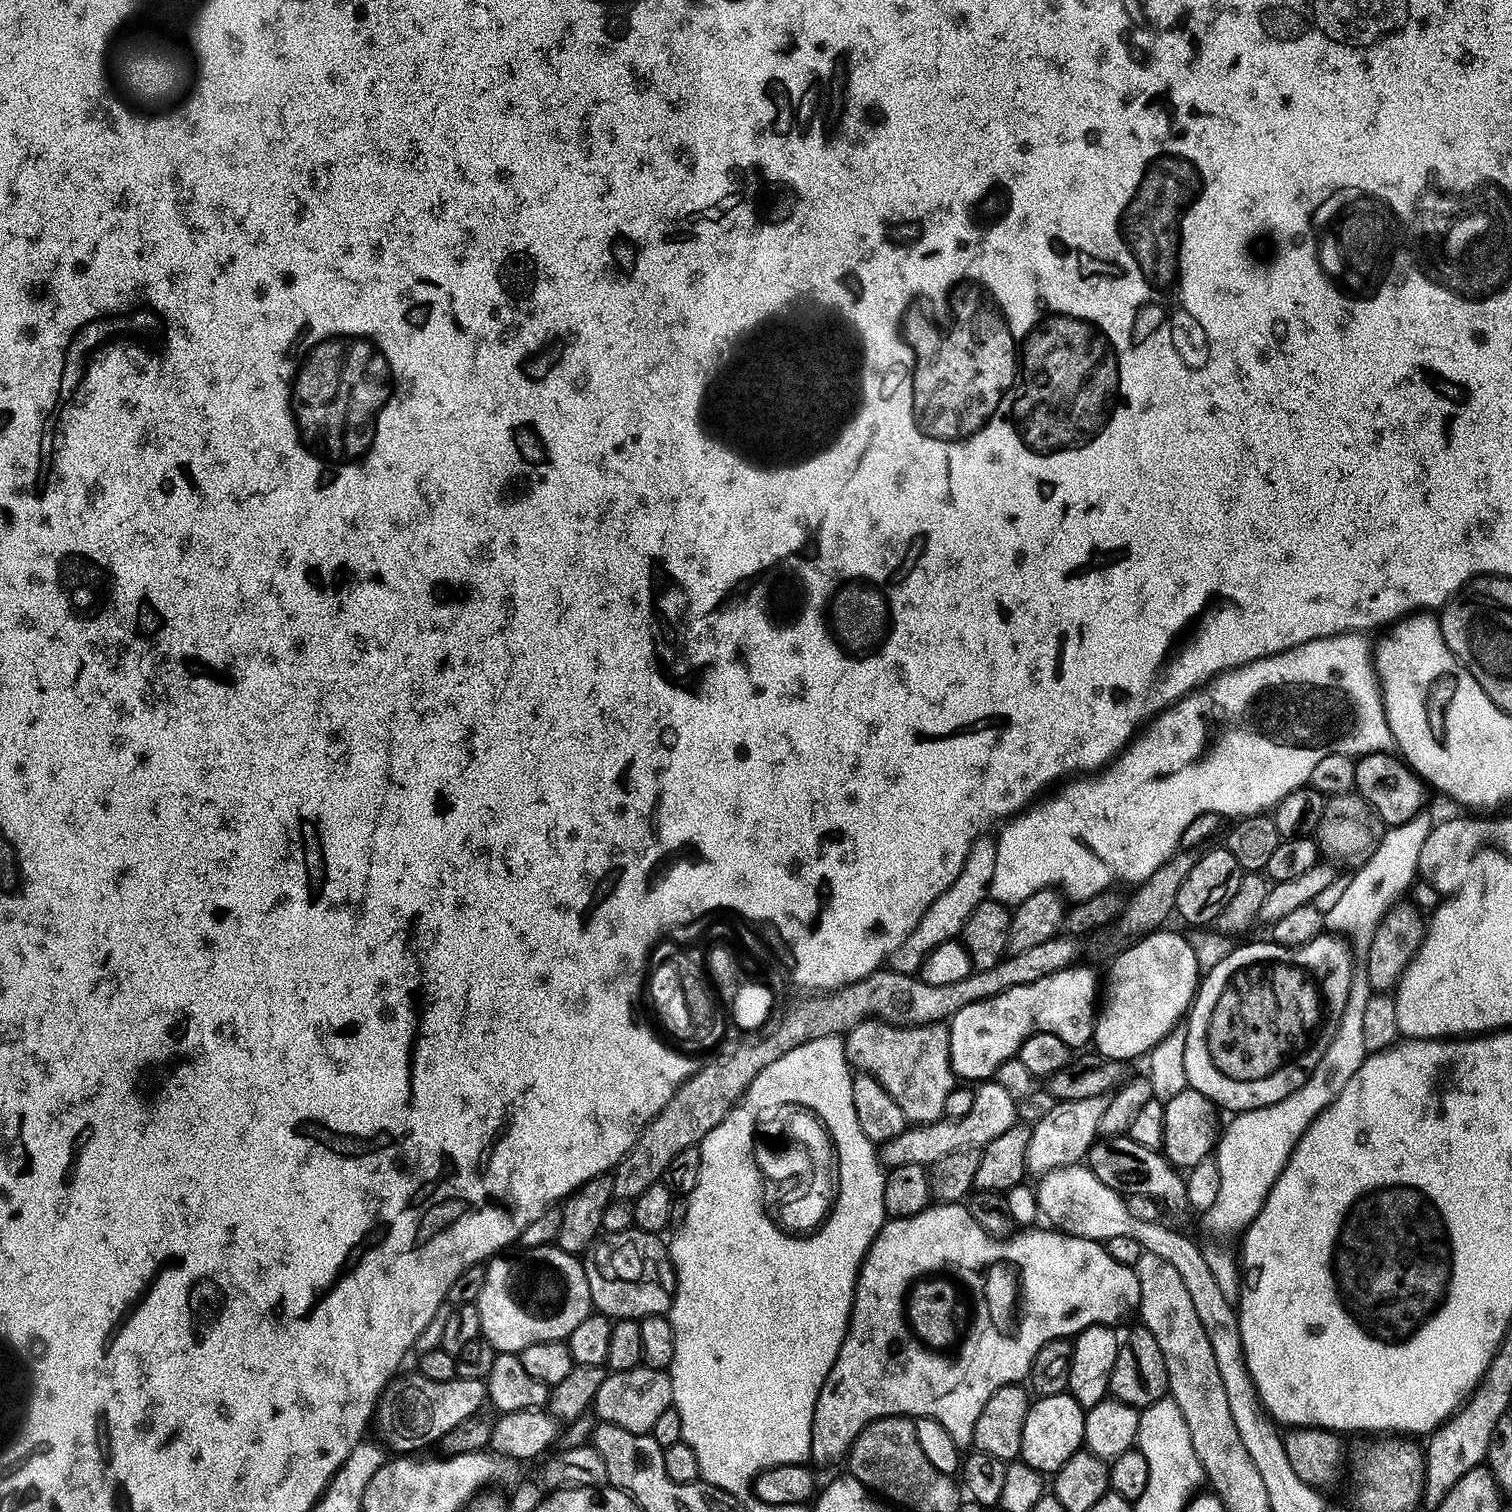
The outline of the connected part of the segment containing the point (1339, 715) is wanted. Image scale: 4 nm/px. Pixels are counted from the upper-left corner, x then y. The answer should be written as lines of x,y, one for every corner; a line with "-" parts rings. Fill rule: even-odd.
1343,632
1337,636
1327,636
1326,638
1318,638
1305,644
1299,644
1290,650
1279,652
1273,656
1262,656
1259,660
1251,660
1248,664
1241,664
1238,668
1230,668
1227,672
1212,677
1203,686
1197,687
1186,696
1179,697
1171,706
1157,712
1143,725
1139,734
1133,735
1123,751
1107,766
1099,769
1095,774
1088,774
1083,778
1069,779
1065,783
1068,784
1065,788
1057,787
1055,791
1048,794
1053,794
1053,796
1045,795
1043,798
1037,799
1023,812
1011,817
995,833
995,836
997,835
996,841
988,840
992,838
977,840
972,845
970,854
962,866
962,874
959,878
930,905
926,914
918,922
918,926
908,935
905,944
892,953
890,957
891,967
898,972
919,973
921,962
924,961
924,957
927,956
930,950
934,950
934,946
938,946
947,940
955,940
963,933
964,923
974,910
974,906
978,906
978,902
997,900
1003,904
1015,906
1026,898
1038,894
1038,890
1043,888
1062,890
1063,895
1069,901
1075,902
1089,899
1100,892
1109,891
1113,886
1116,886
1119,880
1143,882
1150,878
1171,856
1175,855
1180,848
1182,830
1186,830
1186,826
1190,826
1190,822
1194,822
1194,818
1198,818
1198,814
1214,812
1221,818
1227,818
1227,816
1234,816
1232,818
1259,816
1275,809
1279,801
1286,798
1296,788
1305,787
1309,783
1314,766
1317,766
1318,762
1321,762
1322,758
1326,758
1327,755
1359,758
1369,756
1375,752
1391,753
1394,745
1390,734
1390,726
1386,722
1384,700
1380,697
1380,679
1376,676
1374,663
1374,644
1371,639
1368,641
1368,638
1363,632

